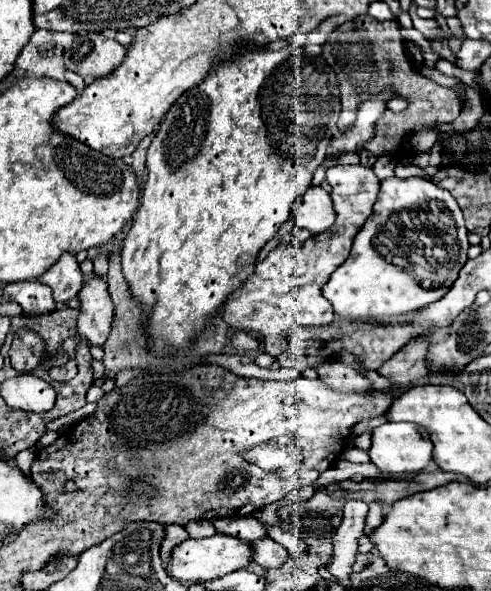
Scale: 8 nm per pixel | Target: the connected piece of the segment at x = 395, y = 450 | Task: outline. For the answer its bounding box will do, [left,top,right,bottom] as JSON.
[369,422,433,474]

